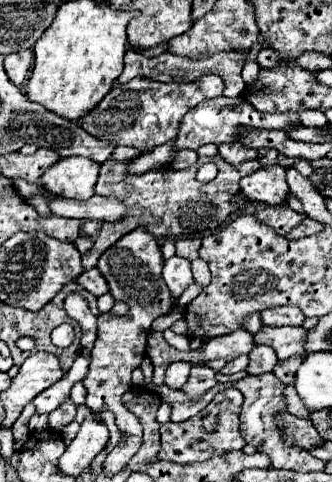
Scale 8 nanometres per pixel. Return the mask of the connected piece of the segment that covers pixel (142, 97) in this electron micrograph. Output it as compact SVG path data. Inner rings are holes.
M206 75L194 83L158 83L146 77L134 77L126 85L116 85L94 111L80 119L80 123L84 131L108 143L130 145L138 151L152 151L154 147L176 137L176 129L190 109L206 99L220 97L222 89L224 83L218 75ZM144 81L148 81L146 91Z

